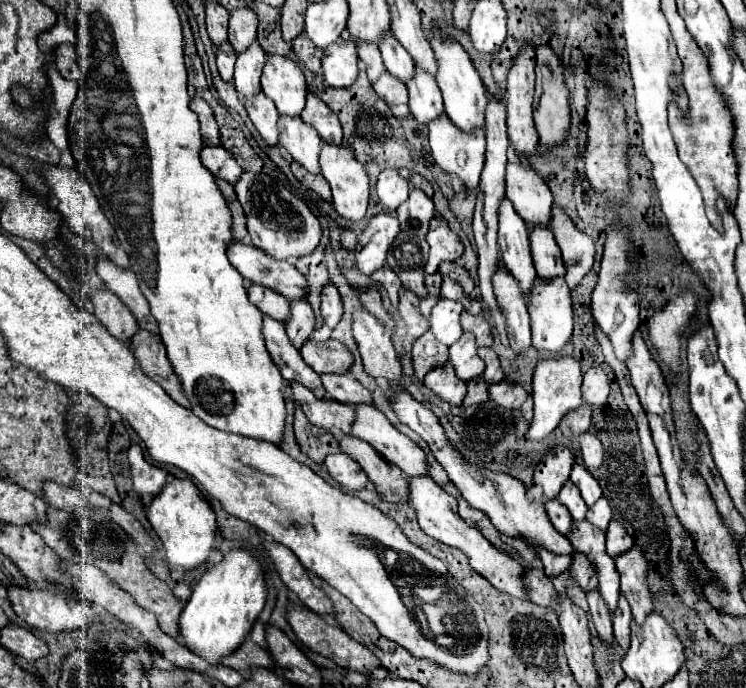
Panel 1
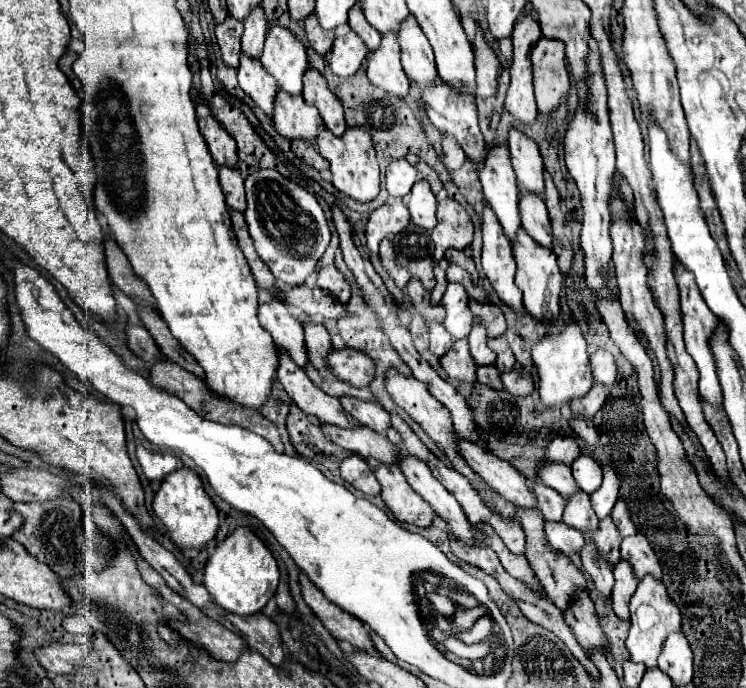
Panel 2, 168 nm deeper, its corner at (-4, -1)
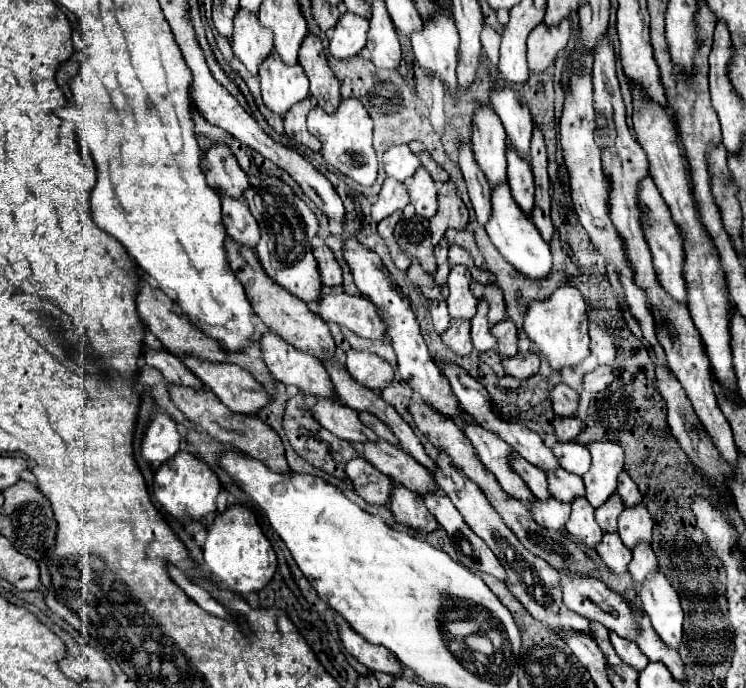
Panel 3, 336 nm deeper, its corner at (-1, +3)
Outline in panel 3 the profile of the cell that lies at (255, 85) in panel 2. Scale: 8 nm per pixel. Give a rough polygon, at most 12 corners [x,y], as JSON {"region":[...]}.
{"region":[[239,8],[231,44],[257,74],[273,50],[273,34],[257,14]]}

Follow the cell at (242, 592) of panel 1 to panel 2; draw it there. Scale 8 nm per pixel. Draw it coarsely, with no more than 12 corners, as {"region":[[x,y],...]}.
{"region":[[248,528],[216,546],[204,588],[252,616],[276,594],[278,564]]}

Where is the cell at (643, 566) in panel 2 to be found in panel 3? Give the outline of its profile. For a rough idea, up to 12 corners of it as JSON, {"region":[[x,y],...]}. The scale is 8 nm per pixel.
{"region":[[643,502],[623,508],[619,536],[627,548],[651,542],[653,520]]}

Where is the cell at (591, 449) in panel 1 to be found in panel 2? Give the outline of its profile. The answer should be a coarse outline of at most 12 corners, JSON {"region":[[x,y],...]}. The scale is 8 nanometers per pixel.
{"region":[[570,420],[574,432],[588,444],[598,444],[598,432],[588,420]]}

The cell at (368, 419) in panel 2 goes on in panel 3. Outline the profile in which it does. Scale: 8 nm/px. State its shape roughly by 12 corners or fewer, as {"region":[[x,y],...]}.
{"region":[[361,412],[359,418],[369,426],[381,440],[399,446],[399,440],[391,428],[369,416],[369,412]]}

